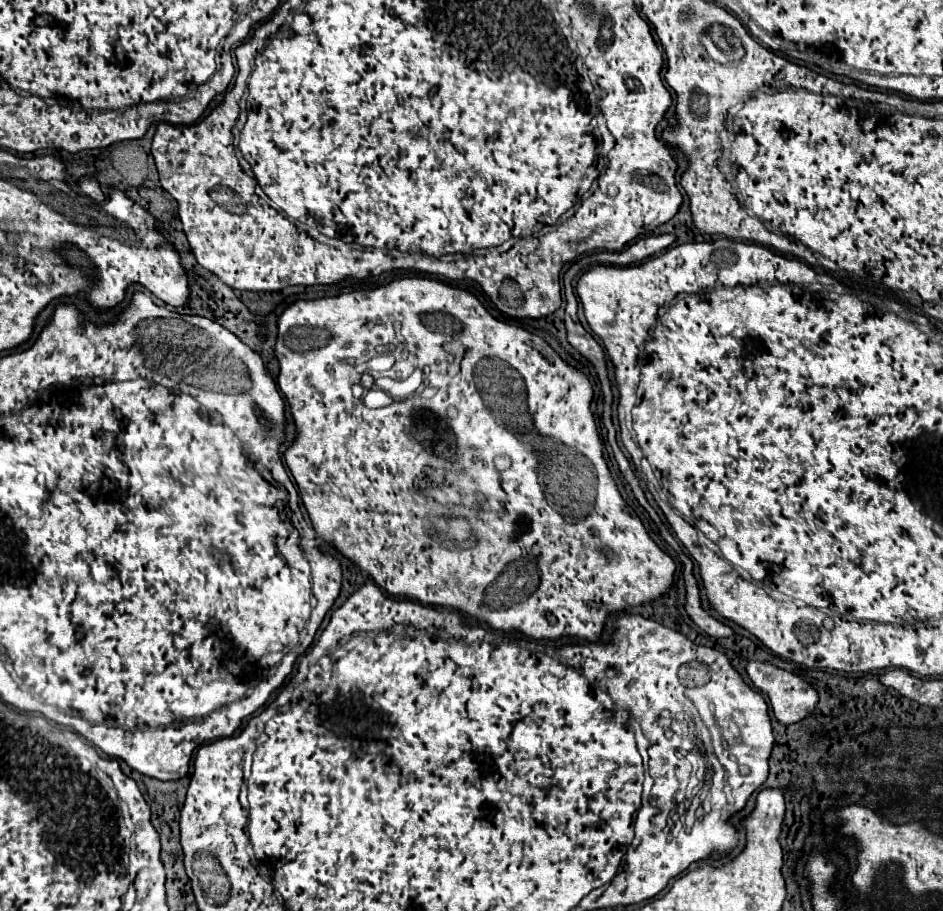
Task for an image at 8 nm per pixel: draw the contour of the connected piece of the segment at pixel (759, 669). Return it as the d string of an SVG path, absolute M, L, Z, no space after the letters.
M750 661L748 667L746 667L746 673L752 681L752 685L762 691L764 695L768 695L770 699L770 705L774 709L774 715L776 719L782 723L782 725L792 725L792 723L798 723L802 721L804 717L808 717L816 703L818 703L818 695L814 691L812 685L808 685L806 681L802 681L798 675L790 673L790 671L784 671L784 669L778 669L770 663L758 663L758 661Z

